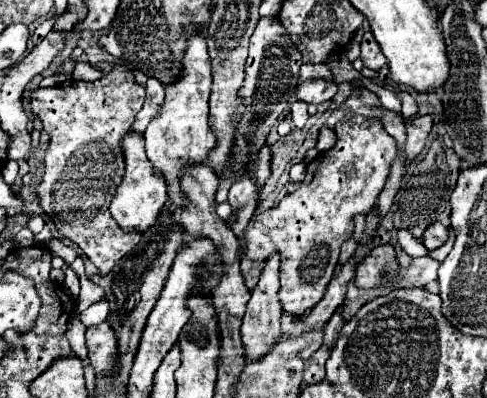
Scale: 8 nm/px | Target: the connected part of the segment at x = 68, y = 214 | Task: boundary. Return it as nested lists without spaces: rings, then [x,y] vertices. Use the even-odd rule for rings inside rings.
[[[116,65],[108,75],[92,83],[68,79],[54,87],[38,87],[30,95],[30,109],[50,135],[44,177],[36,189],[40,207],[52,217],[58,233],[88,255],[98,275],[108,275],[140,241],[140,233],[126,233],[118,227],[108,207],[124,177],[122,137],[130,131],[144,97],[144,87],[138,85],[134,73],[122,65]]]

